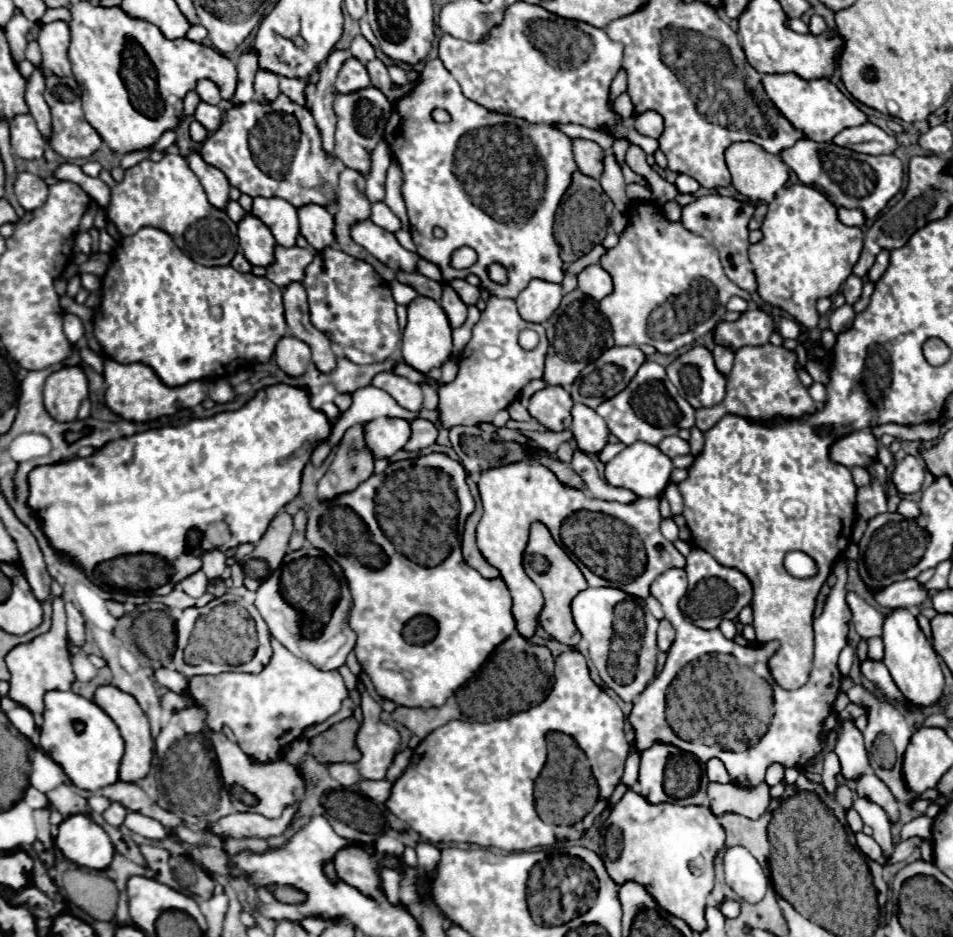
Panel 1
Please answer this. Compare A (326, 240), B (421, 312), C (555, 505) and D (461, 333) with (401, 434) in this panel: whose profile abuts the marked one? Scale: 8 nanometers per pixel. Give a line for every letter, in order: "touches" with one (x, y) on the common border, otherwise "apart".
A: apart
B: apart
C: apart
D: apart

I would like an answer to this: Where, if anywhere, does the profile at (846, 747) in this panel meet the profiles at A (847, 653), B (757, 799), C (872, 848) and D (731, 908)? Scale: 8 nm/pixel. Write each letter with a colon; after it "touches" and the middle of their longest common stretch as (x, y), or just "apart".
A: apart
B: apart
C: apart
D: apart

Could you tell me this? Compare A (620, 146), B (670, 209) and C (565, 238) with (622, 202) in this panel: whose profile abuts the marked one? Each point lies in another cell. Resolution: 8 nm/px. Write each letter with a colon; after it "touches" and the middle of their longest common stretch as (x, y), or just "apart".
A: touches (615, 160)
B: apart
C: touches (606, 194)

